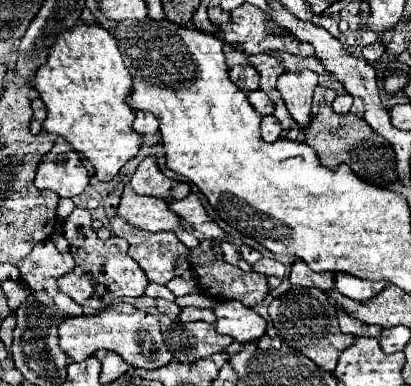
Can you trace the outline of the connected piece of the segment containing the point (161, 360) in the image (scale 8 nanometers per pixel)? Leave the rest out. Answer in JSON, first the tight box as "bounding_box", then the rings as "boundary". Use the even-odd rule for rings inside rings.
{"bounding_box":[59,303,173,369],"boundary":[[[117,303],[101,311],[99,315],[67,317],[59,325],[59,345],[69,355],[71,361],[83,361],[99,349],[117,353],[123,361],[127,361],[135,369],[159,369],[173,361],[171,351],[163,343],[159,319],[129,303]]]}

